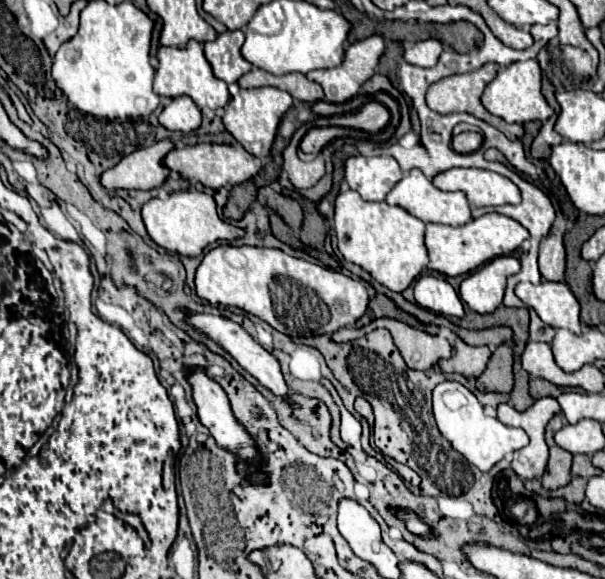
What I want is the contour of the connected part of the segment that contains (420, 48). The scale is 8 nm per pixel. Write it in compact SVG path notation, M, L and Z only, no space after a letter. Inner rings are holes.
M434 38L422 40L404 52L404 60L414 66L420 66L420 68L430 68L438 62L438 56L442 54L442 50L444 48L438 40L434 40Z

